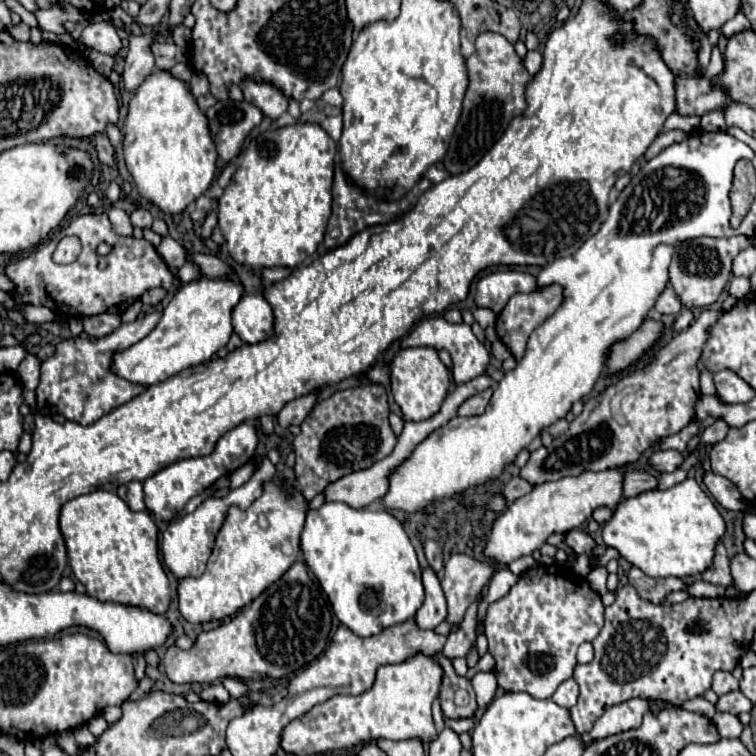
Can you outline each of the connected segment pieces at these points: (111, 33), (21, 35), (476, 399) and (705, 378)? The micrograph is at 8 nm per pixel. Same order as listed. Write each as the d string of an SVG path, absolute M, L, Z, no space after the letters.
M108 21L90 23L88 27L84 27L79 40L88 49L96 49L96 51L108 53L108 55L116 55L116 51L122 45L116 27L112 23L108 23Z
M22 21L17 26L11 26L8 29L10 35L17 41L29 41L31 29Z
M484 389L484 391L480 391L480 393L472 395L470 399L466 399L466 401L460 405L458 415L460 415L460 417L468 417L468 415L484 413L484 409L486 409L486 405L488 405L490 397L492 397L492 389Z
M704 369L702 371L702 375L700 375L700 391L702 391L702 395L714 395L716 393L716 389L714 389L714 381L712 381L712 373L708 371L708 369Z

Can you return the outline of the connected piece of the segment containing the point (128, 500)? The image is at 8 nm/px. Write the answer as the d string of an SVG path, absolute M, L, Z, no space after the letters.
M130 481L126 485L118 487L118 497L132 509L132 511L144 511L144 493L142 493L142 483L140 481Z

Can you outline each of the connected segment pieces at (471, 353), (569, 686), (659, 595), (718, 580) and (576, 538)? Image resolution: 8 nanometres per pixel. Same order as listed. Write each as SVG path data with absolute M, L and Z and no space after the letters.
M426 317L420 325L414 327L414 331L400 340L401 348L408 347L432 347L432 349L446 349L452 357L452 375L456 383L466 383L478 375L482 375L486 371L490 361L489 350L476 339L476 335L472 333L470 325L466 323L448 323L444 317Z
M566 679L564 683L560 683L552 695L552 701L566 707L566 709L574 707L576 699L578 699L578 683L574 679Z
M632 567L628 573L628 583L636 589L636 593L644 599L650 601L654 605L662 603L666 599L668 593L672 591L682 591L686 587L686 583L678 577L664 577L664 579L654 579L648 577L646 573L642 573L638 567Z
M718 543L714 565L710 569L706 569L706 573L702 573L702 581L712 583L712 585L722 585L722 587L730 587L734 583L732 573L730 573L730 559L728 559L722 543Z
M572 529L572 531L568 531L566 543L568 543L576 553L588 553L588 555L590 555L590 561L596 561L596 555L592 555L592 549L596 547L596 543L594 543L594 539L592 539L588 533L584 533L584 531L580 531L580 529Z

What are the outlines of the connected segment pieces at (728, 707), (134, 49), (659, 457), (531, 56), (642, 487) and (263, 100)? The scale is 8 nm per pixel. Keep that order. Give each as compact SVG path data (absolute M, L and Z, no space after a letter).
M730 691L730 693L726 693L726 695L722 695L722 697L718 699L716 709L718 709L718 711L732 713L732 715L738 715L738 713L750 711L750 709L752 709L752 703L750 703L750 699L746 699L740 691Z
M130 35L128 41L130 41L130 49L128 49L124 71L122 71L122 79L124 79L122 83L124 83L124 91L134 93L144 83L144 79L154 71L154 57L150 49L146 49L146 45L154 41L154 37Z
M656 451L650 455L648 465L660 473L672 473L682 465L684 457L680 451Z
M528 51L526 57L524 57L524 67L528 69L530 75L536 75L542 67L542 55L540 51Z
M628 471L624 473L622 481L622 495L624 497L634 497L640 495L642 491L650 491L656 487L656 477L646 473L646 471Z
M246 81L242 85L242 93L246 97L248 103L256 105L262 115L270 117L270 119L278 119L286 107L288 107L288 99L284 97L284 93L280 89L276 89L270 83L256 83L256 81Z

